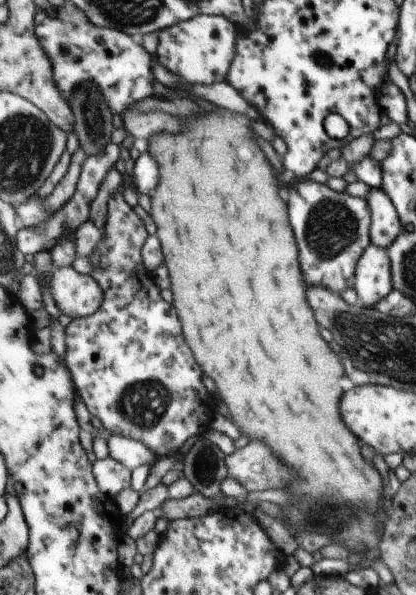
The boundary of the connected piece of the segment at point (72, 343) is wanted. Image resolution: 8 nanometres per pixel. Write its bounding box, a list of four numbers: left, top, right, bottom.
[63,192,210,458]

